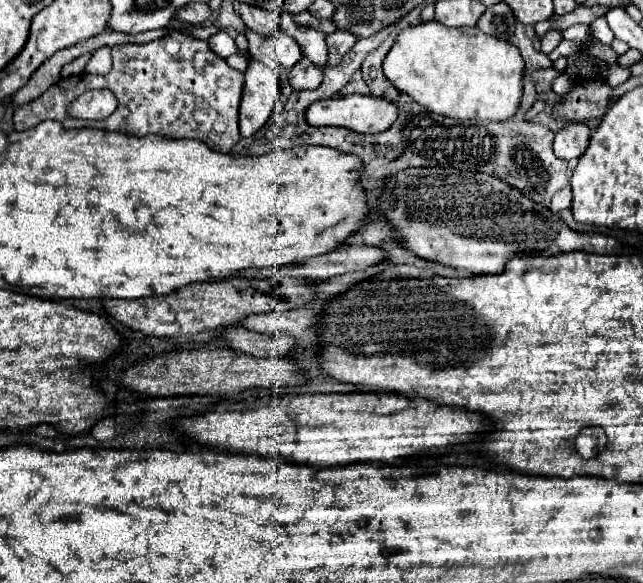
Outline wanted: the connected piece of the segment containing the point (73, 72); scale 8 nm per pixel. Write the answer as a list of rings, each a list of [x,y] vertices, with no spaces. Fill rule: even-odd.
[[[85,54],[85,56],[79,56],[77,60],[65,64],[63,70],[61,70],[61,78],[69,78],[69,76],[79,76],[79,74],[83,74],[83,68],[85,68],[85,64],[87,64],[89,58],[91,58],[91,54]]]

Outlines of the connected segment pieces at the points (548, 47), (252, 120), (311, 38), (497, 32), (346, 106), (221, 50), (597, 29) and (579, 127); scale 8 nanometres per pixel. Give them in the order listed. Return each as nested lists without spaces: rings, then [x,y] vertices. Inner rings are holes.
[[[549,30],[543,38],[541,38],[541,52],[549,54],[559,42],[563,40],[563,34],[559,30]]]
[[[249,60],[249,68],[245,72],[245,88],[239,108],[239,130],[241,136],[255,134],[271,114],[275,100],[279,98],[279,76],[267,64]]]
[[[283,12],[283,16],[281,16],[281,26],[291,38],[295,38],[299,42],[303,56],[307,56],[315,66],[323,68],[327,64],[327,44],[325,44],[325,36],[321,32],[295,24],[287,12]]]
[[[499,2],[485,10],[485,14],[477,22],[477,28],[499,40],[509,40],[515,32],[515,16],[505,2]]]
[[[361,94],[333,96],[311,104],[311,108],[307,108],[305,112],[305,120],[311,126],[343,126],[359,134],[381,134],[397,120],[397,106],[377,96],[361,96]]]
[[[219,30],[217,34],[213,34],[207,42],[209,42],[211,50],[215,54],[219,54],[219,56],[231,56],[231,54],[239,52],[237,46],[235,46],[235,42],[233,42],[233,38],[227,32],[223,32],[223,30]]]
[[[601,17],[601,21],[594,22],[594,25],[590,25],[590,29],[592,35],[605,45],[611,45],[615,38],[605,17]]]
[[[565,124],[555,134],[553,152],[557,158],[563,158],[563,160],[579,158],[587,150],[589,138],[591,138],[591,130],[585,124]]]

